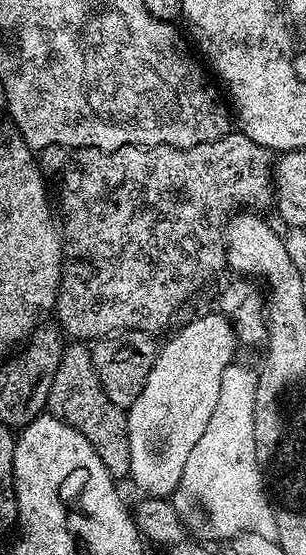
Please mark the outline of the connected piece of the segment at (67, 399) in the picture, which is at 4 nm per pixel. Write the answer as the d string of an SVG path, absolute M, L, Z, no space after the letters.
M75 341L64 346L57 373L53 373L53 385L47 398L47 411L62 423L77 429L77 433L81 433L81 437L85 437L85 441L93 445L93 453L101 457L101 465L105 465L112 479L122 481L130 476L127 413L124 408L113 405L109 397L105 397L105 389L91 360L91 347L86 342Z

